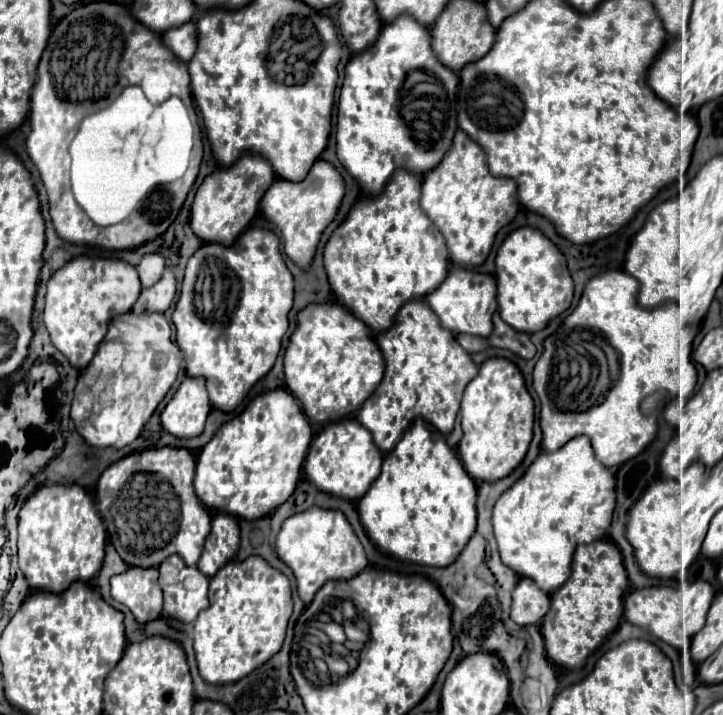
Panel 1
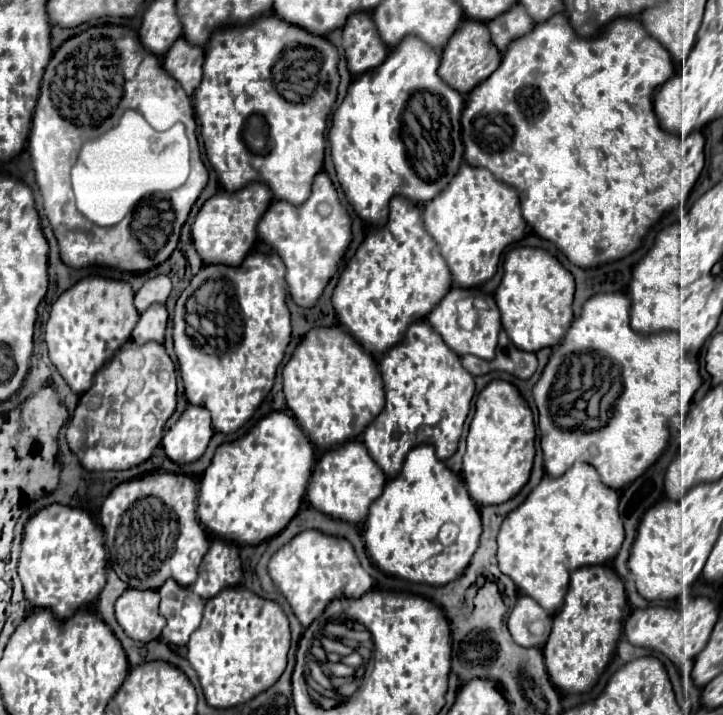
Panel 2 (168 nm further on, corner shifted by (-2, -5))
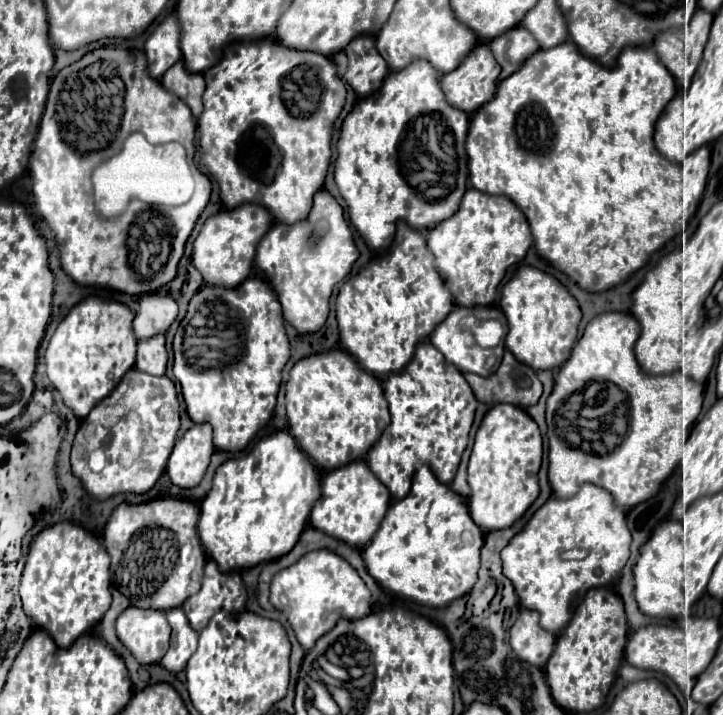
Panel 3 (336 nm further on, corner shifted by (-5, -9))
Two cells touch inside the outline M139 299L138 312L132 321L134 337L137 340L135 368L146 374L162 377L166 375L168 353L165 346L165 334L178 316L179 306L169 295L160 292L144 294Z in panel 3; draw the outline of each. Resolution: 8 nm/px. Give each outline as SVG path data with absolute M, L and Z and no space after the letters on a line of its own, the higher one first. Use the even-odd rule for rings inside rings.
M160 292L144 294L139 299L138 312L132 321L137 343L158 334L165 335L178 316L179 306L169 295Z
M158 334L145 342L137 343L135 368L139 371L162 377L166 375L167 362L165 335Z

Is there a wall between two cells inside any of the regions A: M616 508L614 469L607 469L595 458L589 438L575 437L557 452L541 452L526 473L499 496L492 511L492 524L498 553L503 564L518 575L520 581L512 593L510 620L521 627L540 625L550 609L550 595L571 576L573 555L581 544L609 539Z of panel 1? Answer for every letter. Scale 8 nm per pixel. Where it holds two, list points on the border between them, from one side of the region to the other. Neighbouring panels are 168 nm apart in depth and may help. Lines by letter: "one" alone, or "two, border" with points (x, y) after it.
A: two, border (520, 578), (523, 576), (527, 577), (549, 596)

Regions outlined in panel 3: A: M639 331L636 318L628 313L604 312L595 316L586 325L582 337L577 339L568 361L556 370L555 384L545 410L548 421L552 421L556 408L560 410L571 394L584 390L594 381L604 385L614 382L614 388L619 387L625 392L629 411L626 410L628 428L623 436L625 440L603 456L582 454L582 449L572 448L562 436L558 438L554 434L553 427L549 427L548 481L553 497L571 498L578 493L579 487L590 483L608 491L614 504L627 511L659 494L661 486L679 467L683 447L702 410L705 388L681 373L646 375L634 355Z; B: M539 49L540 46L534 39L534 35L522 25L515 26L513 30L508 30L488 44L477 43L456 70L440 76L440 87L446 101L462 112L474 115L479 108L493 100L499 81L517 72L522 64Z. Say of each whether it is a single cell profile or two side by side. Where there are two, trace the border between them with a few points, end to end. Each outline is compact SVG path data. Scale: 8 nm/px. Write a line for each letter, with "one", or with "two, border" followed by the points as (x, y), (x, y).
A: one
B: two, border (488, 44), (491, 54), (500, 68), (499, 80)

